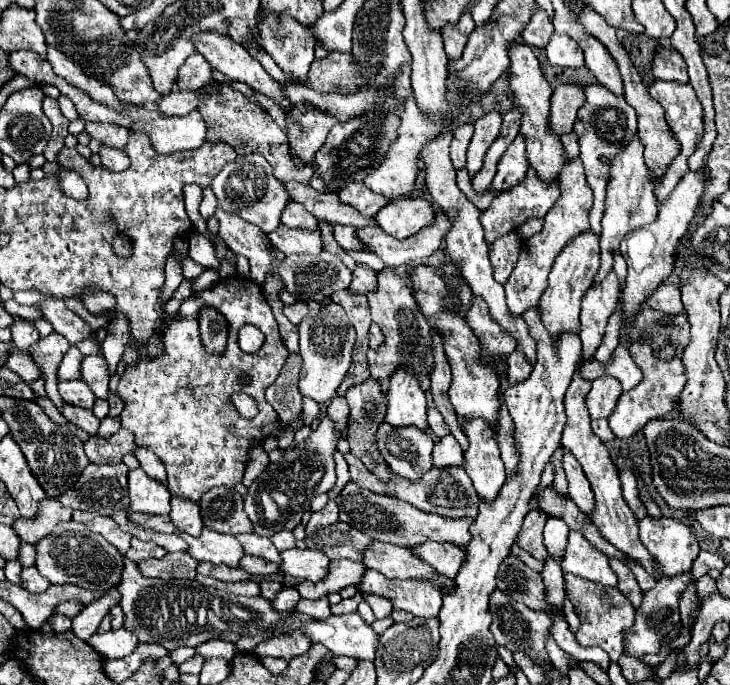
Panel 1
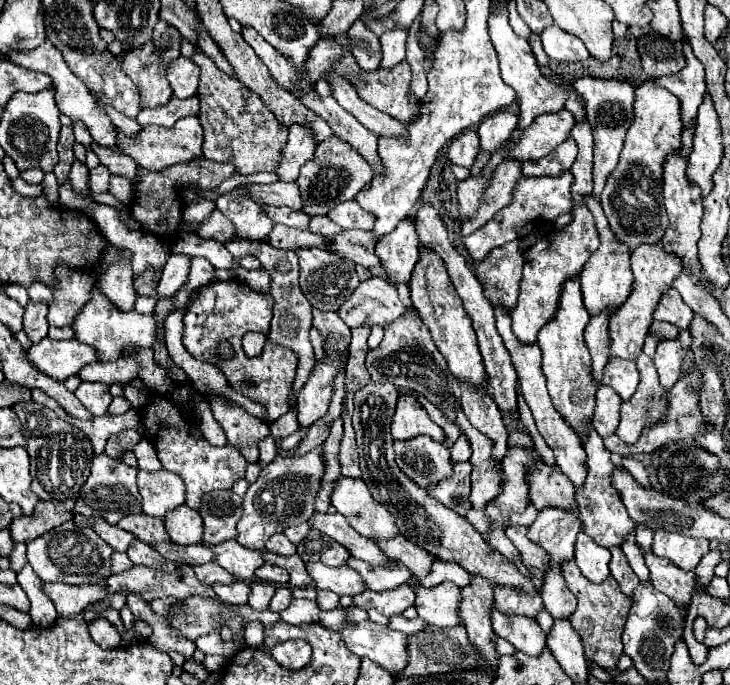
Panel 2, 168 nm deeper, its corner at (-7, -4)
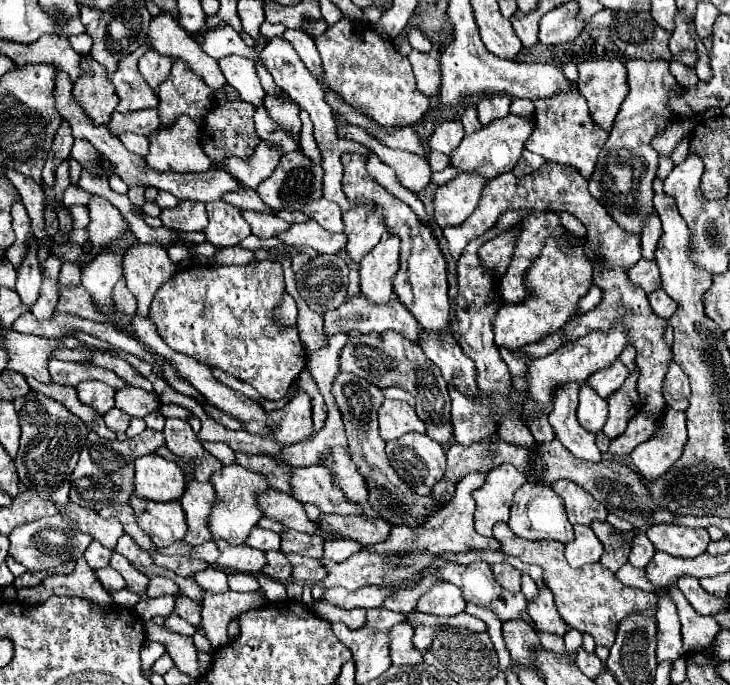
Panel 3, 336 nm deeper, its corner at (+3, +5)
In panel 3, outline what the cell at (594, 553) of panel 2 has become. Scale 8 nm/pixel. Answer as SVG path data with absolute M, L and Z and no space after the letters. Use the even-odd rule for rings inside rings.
M575 525L575 539L565 545L565 559L571 567L579 569L589 563L599 563L603 545L591 527Z

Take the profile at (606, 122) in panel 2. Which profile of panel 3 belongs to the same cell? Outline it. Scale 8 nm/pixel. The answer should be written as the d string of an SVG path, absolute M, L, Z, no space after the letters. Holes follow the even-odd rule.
M591 59L579 63L577 87L587 99L593 121L611 131L613 119L629 93L627 69L619 59Z

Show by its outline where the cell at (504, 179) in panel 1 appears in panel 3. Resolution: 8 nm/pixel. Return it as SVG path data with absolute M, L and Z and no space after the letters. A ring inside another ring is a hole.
M459 173L453 181L437 187L433 199L433 219L441 229L463 223L479 205L487 179L475 173Z

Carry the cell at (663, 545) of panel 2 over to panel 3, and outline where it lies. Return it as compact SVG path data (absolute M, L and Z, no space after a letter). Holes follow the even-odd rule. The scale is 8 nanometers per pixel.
M665 523L653 525L647 531L647 537L657 551L669 553L673 557L697 557L709 543L709 533L705 529L677 527Z

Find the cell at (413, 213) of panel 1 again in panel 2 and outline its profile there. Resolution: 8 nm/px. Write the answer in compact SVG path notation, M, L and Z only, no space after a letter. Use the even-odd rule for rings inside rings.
M401 220L395 232L389 232L377 242L375 254L383 260L389 282L409 282L413 266L419 260L419 236L415 230L415 220Z

